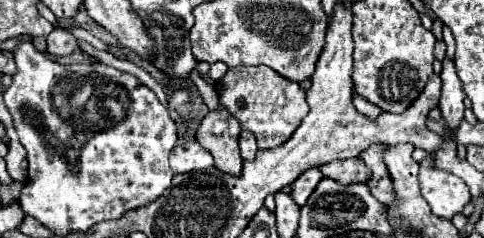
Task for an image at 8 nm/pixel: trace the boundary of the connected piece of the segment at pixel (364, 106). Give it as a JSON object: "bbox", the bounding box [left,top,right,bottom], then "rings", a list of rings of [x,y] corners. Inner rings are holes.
{"bbox":[353,91,382,120],"rings":[[[354,91],[353,104],[356,106],[358,112],[362,112],[362,114],[368,116],[368,118],[372,118],[372,120],[376,120],[376,118],[382,113],[382,110],[379,107],[370,103],[361,96],[356,96],[356,92]]]}

